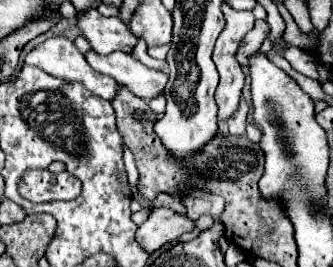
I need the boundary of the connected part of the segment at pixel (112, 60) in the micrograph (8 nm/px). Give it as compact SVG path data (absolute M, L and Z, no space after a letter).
M88 51L86 59L96 71L114 77L120 85L124 85L136 97L142 97L146 101L162 95L166 89L166 83L168 83L166 73L142 65L128 53L118 51L104 57L104 55L98 55L96 51Z

